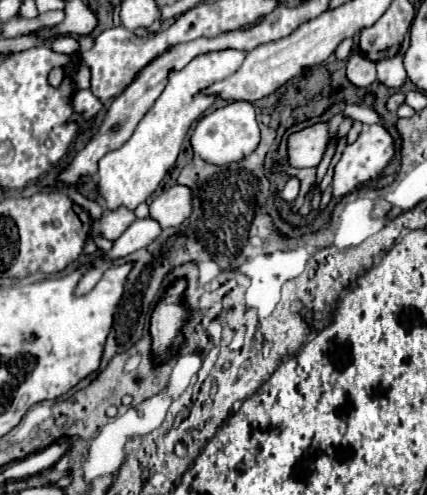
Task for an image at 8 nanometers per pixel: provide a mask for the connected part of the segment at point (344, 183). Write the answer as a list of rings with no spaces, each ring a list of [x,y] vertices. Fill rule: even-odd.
[[[371,124],[371,126],[363,126],[363,132],[359,134],[359,138],[353,144],[347,144],[339,162],[335,164],[335,172],[333,172],[333,198],[339,200],[347,194],[351,194],[353,190],[357,190],[359,186],[363,186],[365,182],[373,182],[381,176],[381,172],[389,166],[389,162],[395,158],[397,154],[397,138],[381,124]]]

